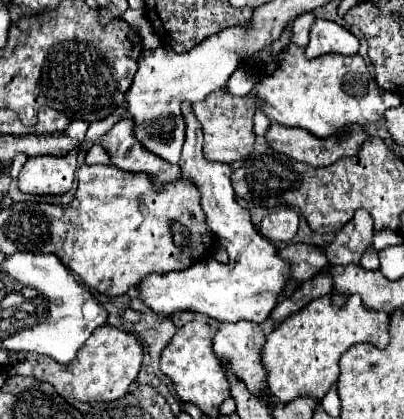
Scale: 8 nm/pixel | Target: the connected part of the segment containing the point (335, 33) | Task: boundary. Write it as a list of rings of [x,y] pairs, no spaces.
[[[315,20],[309,32],[309,44],[305,48],[307,58],[317,58],[321,54],[357,54],[359,40],[355,34],[345,30],[343,26],[329,20]]]

